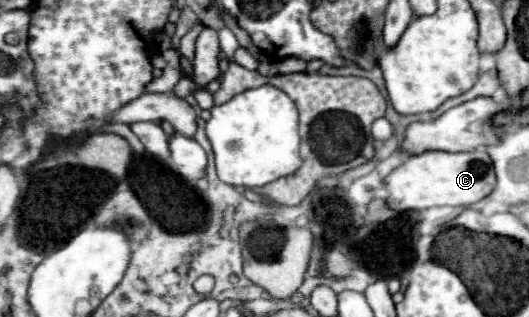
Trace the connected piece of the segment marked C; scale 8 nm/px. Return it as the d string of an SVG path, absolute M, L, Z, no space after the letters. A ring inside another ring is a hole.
M485 148L457 154L427 150L423 154L409 156L383 180L383 184L387 190L385 204L397 212L425 210L431 206L471 206L493 190L495 172Z

